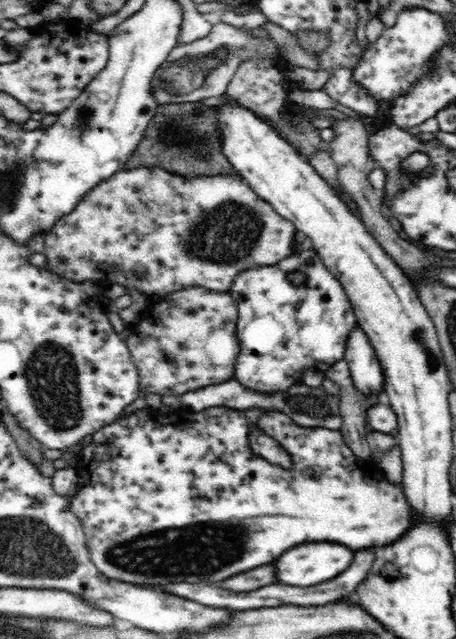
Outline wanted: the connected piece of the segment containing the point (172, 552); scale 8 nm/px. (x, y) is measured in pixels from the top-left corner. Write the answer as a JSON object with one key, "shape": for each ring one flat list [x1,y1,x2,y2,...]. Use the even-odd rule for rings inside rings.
{"shape":[[225,406,211,407,200,412,185,413,185,421,179,415,161,413,151,407,141,408,127,417,117,418,114,423,92,435,91,442,85,446,77,457,74,469,78,475,79,489,70,497,70,508,82,523,86,537,86,546,96,568,108,579,119,580,136,586,157,587,173,583,209,583,215,584,221,580,243,573,247,569,271,563,283,551,313,541,333,541,341,543,349,549,381,548,396,542,414,524,414,515,410,510,407,498,403,494,403,486,393,484,385,478,383,471,373,461,359,460,353,450,345,443,343,433,339,430,321,427,300,427,294,423,285,412,267,410,255,425,249,423,245,411],[253,429,261,429,265,434,273,436,285,451,291,456,293,465,283,469,273,465,251,451,248,435]]}

